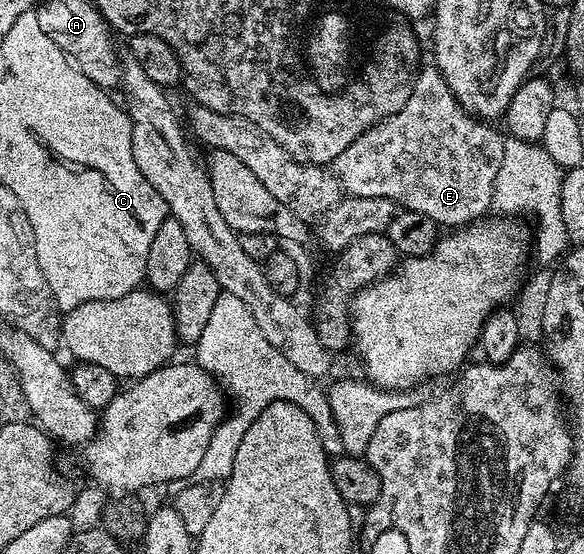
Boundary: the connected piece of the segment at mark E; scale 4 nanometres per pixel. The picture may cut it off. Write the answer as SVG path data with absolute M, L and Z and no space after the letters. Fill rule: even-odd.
M430 66L430 68L422 67L414 79L413 93L411 94L411 98L407 98L407 106L403 106L403 110L399 110L399 114L389 116L385 120L379 121L374 128L368 128L366 132L359 134L359 138L355 138L355 142L351 142L351 146L347 146L347 150L343 150L343 154L339 154L339 158L335 162L335 175L337 179L341 181L342 189L344 189L349 196L391 199L394 204L400 206L402 209L410 212L418 212L419 214L427 214L427 218L431 218L439 226L445 226L445 224L453 224L449 226L471 224L475 220L482 219L482 217L490 211L493 203L495 178L499 174L499 166L503 162L503 150L505 149L506 137L503 135L501 128L499 130L493 127L497 126L479 120L465 110L464 106L455 98L451 86L447 86L447 82L440 68L436 66Z

